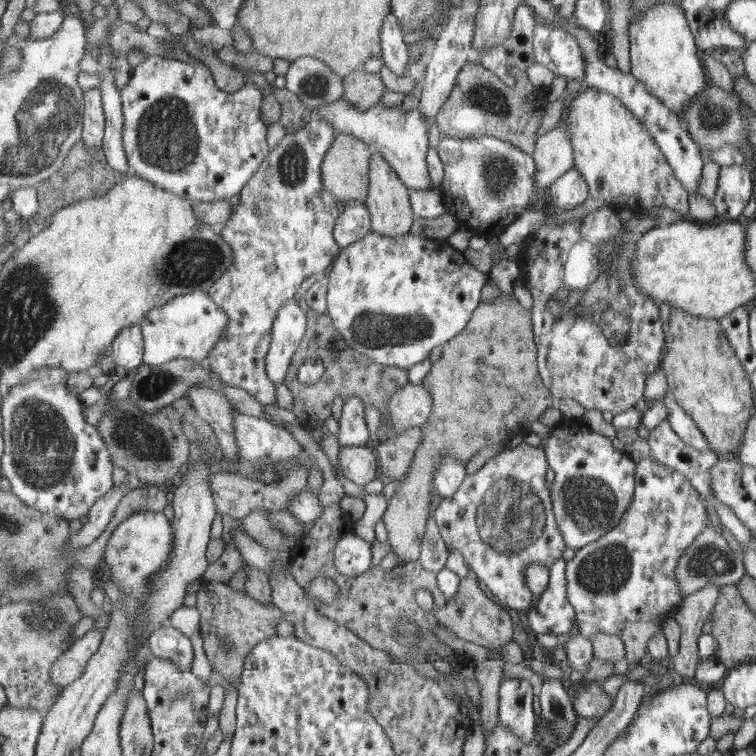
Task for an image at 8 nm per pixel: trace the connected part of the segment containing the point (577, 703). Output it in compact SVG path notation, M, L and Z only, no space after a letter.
M583 680L570 688L573 708L579 718L599 718L599 721L613 710L615 701L611 700L603 690L600 680Z

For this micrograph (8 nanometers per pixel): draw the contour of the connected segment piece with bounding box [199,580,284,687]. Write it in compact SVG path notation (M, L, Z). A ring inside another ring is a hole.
M214 580L203 582L203 588L199 592L199 608L203 612L205 656L211 668L220 673L231 687L235 687L234 682L241 679L245 658L261 642L276 636L274 628L277 628L279 622L284 620L284 612L274 602L270 605L263 604L246 590L235 591L227 583ZM219 644L231 645L232 652L225 652Z

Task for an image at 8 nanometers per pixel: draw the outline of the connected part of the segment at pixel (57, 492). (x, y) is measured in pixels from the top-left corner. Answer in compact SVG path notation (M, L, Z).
M43 366L34 370L27 382L14 386L10 395L5 397L2 415L6 451L2 457L2 469L11 491L23 502L70 521L88 516L94 504L111 492L115 485L115 464L99 429L83 418L83 403L78 395L74 396L67 390L67 374L64 368Z

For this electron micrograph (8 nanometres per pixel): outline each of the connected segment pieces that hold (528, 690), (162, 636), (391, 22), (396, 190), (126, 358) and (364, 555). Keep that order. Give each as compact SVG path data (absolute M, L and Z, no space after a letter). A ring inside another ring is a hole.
M506 678L500 687L499 702L500 722L511 727L522 741L530 743L539 722L535 717L531 682Z
M168 624L157 629L150 637L152 656L168 659L183 670L191 671L195 650L192 641L178 628Z
M393 12L385 19L382 35L382 56L385 65L398 76L407 76L410 58L409 45L403 40L404 30Z
M375 152L371 160L370 192L365 204L370 211L372 231L395 238L407 235L415 222L414 208L411 206L408 187L403 184L398 173L383 158L383 154Z
M140 325L124 328L111 348L117 365L134 372L144 363L145 341Z
M353 531L346 532L334 550L337 568L348 577L356 577L369 570L373 562L371 543L357 536Z

